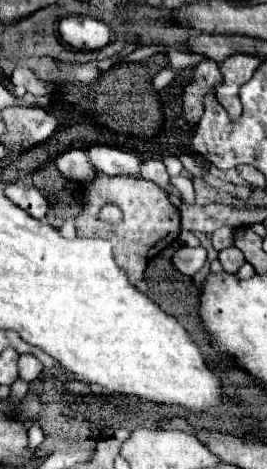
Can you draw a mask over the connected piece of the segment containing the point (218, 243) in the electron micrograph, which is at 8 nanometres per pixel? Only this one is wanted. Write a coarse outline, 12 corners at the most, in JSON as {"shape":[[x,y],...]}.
{"shape":[[220,228],[212,234],[214,250],[232,244],[230,236],[234,228]]}

